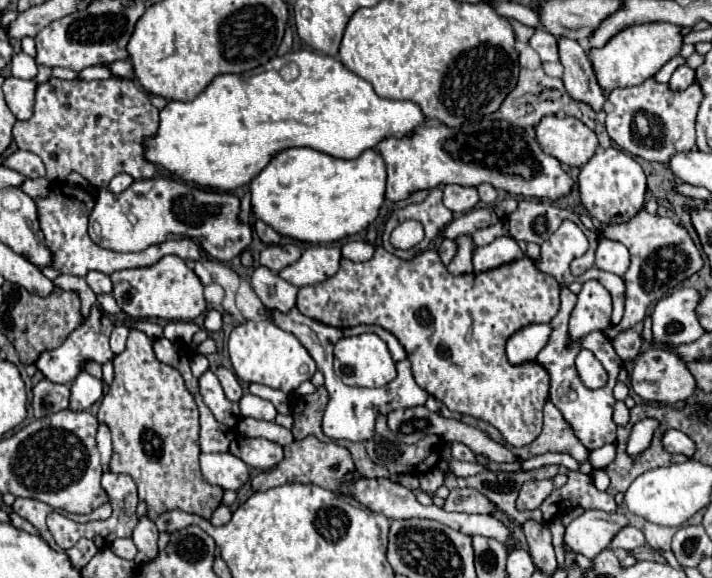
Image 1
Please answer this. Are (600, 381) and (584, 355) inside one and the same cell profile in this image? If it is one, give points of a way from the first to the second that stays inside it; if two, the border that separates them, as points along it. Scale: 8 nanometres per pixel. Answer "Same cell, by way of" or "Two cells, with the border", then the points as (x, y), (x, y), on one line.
Same cell, by way of (589, 372)

